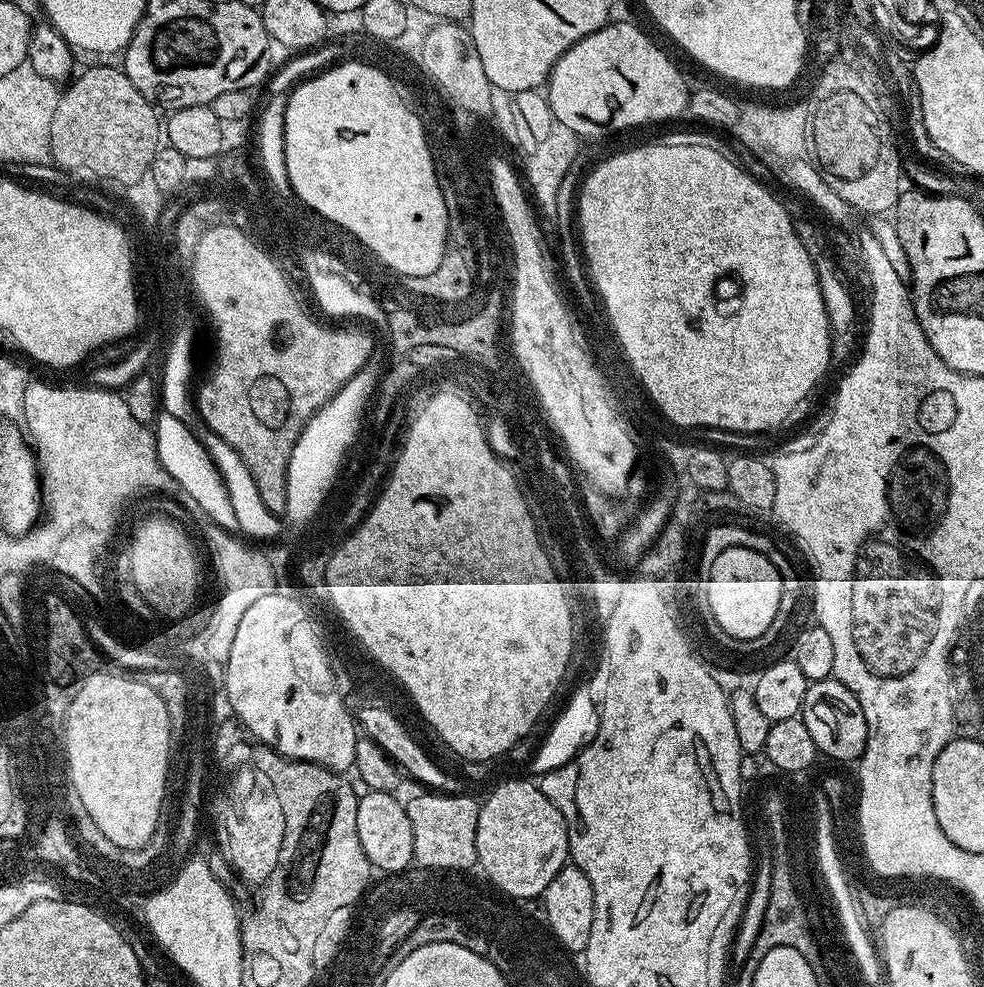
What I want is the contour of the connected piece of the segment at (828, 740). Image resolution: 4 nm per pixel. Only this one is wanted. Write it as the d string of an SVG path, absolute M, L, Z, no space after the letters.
M835 678L811 681L806 690L802 719L806 722L806 730L810 730L810 738L814 738L817 753L824 755L825 752L832 760L852 761L864 755L868 741L866 718L862 706L858 706L858 698L846 690L842 681Z

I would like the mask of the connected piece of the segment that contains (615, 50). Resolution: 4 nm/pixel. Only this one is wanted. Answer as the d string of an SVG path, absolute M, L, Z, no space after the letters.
M607 23L594 34L579 40L552 67L552 75L546 81L548 105L550 110L554 110L554 118L570 126L576 136L608 136L623 128L636 128L639 124L652 124L655 120L672 120L687 109L690 88L684 85L683 74L654 41L636 27L635 23Z

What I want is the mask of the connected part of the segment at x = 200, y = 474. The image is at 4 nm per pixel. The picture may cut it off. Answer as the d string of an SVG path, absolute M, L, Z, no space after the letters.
M159 411L154 421L154 435L156 437L156 452L159 460L166 467L172 478L177 479L188 494L197 499L202 510L206 510L207 516L216 524L222 526L232 535L240 532L238 518L234 515L234 508L230 504L228 491L225 488L224 479L216 468L207 450L198 442L191 430L178 418L166 411Z

